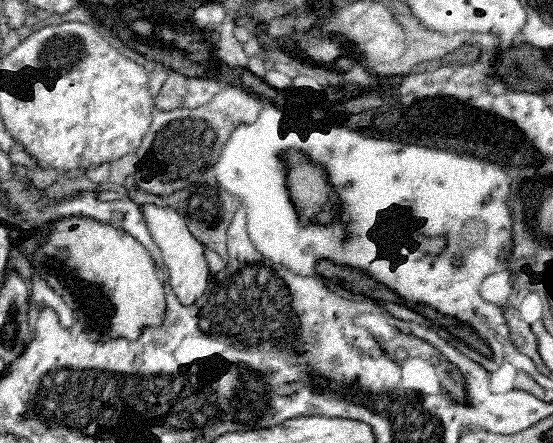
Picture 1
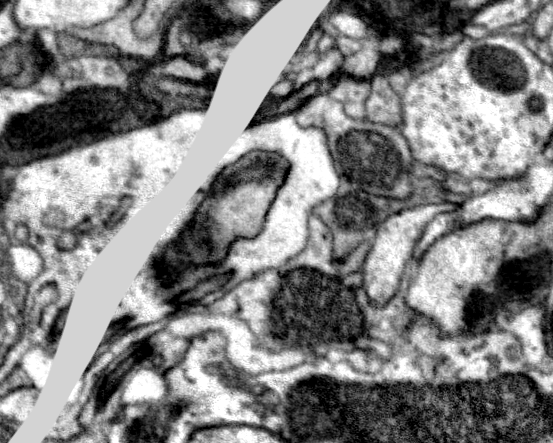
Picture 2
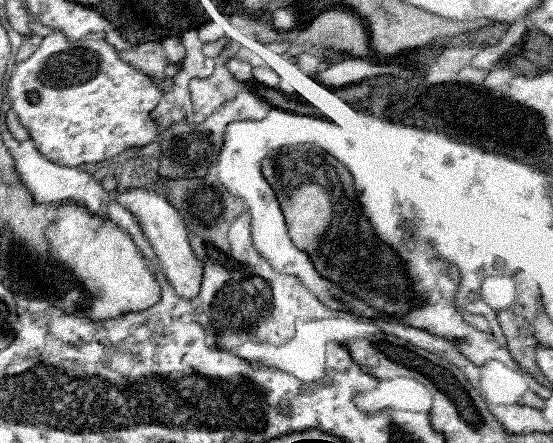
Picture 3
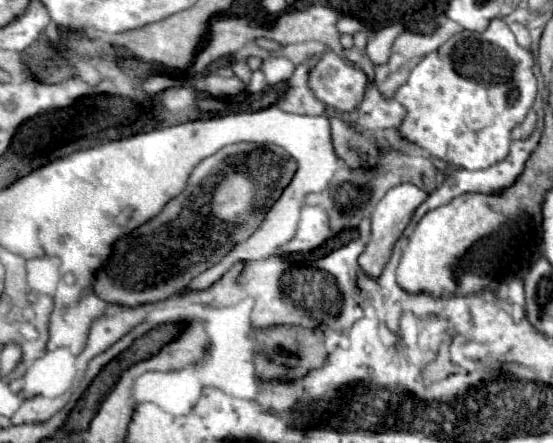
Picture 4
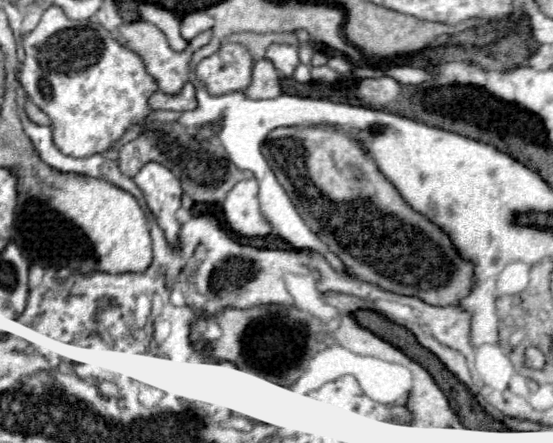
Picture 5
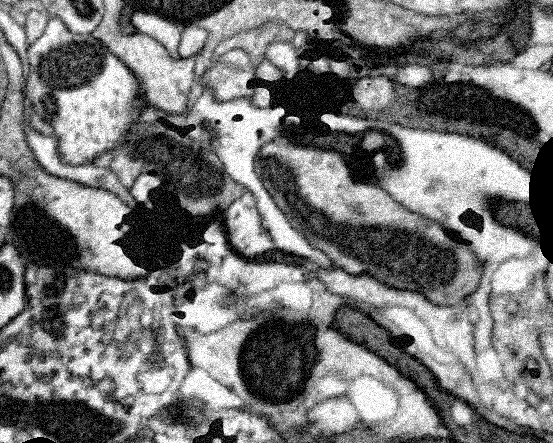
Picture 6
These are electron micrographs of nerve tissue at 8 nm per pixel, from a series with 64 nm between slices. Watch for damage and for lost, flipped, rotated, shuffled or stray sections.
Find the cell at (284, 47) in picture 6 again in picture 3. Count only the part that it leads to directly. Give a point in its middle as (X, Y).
(265, 76)

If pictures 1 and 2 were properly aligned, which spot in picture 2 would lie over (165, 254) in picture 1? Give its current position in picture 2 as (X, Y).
(402, 262)

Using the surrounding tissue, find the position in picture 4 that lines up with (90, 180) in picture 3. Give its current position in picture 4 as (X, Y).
(455, 182)

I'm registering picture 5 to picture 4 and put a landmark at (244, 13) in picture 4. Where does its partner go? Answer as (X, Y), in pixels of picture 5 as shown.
(310, 6)

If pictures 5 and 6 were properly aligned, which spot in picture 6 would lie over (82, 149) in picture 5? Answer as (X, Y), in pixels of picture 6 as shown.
(78, 162)

